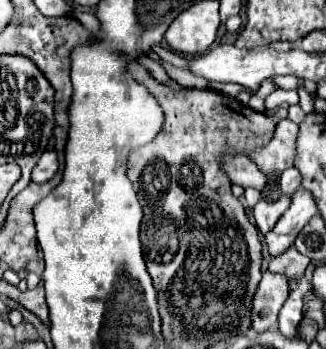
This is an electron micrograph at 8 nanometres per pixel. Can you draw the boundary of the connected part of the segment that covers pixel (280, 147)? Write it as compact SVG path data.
M286 118L278 122L274 138L264 148L254 150L250 158L268 178L280 176L286 168L292 166L292 160L296 158L296 136L298 124Z

